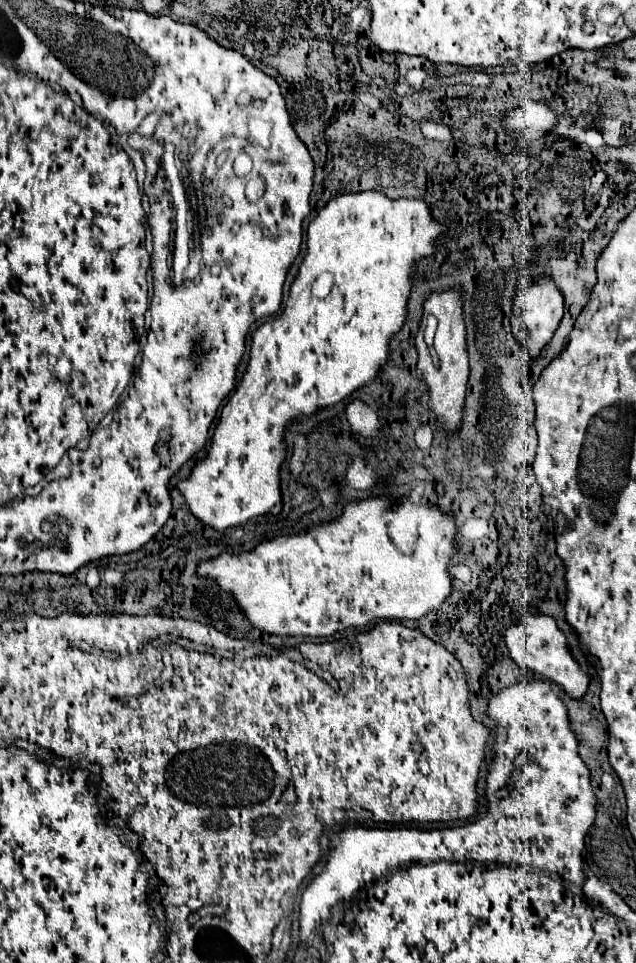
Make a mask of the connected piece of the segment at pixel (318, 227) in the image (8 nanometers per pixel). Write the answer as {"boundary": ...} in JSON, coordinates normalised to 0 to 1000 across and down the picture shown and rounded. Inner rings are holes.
{"boundary":[[[569,198],[569,200],[547,200],[547,202],[528,202],[525,207],[516,209],[516,213],[509,217],[500,219],[497,227],[484,234],[484,240],[481,240],[481,254],[484,254],[484,265],[478,267],[475,271],[475,277],[472,277],[472,283],[465,288],[465,292],[459,294],[456,298],[456,310],[453,310],[453,317],[443,321],[440,329],[437,331],[428,331],[428,333],[418,333],[415,337],[409,337],[399,346],[396,346],[396,362],[393,362],[393,375],[390,375],[390,381],[387,381],[387,387],[384,391],[377,394],[371,406],[362,410],[355,423],[349,425],[349,431],[346,431],[346,439],[336,448],[336,456],[333,456],[333,466],[327,470],[324,477],[318,477],[305,487],[302,487],[302,493],[283,502],[283,512],[289,514],[299,531],[324,545],[343,549],[343,551],[352,551],[358,547],[371,547],[371,545],[384,545],[390,539],[396,537],[406,537],[406,535],[418,535],[418,533],[440,533],[443,529],[443,516],[440,516],[440,495],[437,495],[437,487],[440,487],[440,481],[447,479],[447,443],[453,441],[456,435],[469,435],[469,433],[478,433],[478,431],[491,431],[500,423],[513,423],[513,421],[525,421],[538,414],[544,414],[550,408],[557,408],[560,404],[566,404],[569,400],[575,400],[585,391],[591,391],[591,387],[597,385],[597,381],[607,377],[607,371],[610,371],[610,354],[613,350],[632,340],[635,331],[638,331],[638,313],[642,313],[642,306],[645,306],[645,298],[648,298],[648,292],[645,292],[645,286],[648,286],[648,275],[651,275],[651,269],[660,269],[660,267],[673,267],[686,261],[682,256],[682,250],[692,248],[692,244],[698,242],[698,236],[689,234],[686,229],[679,229],[676,221],[673,221],[673,215],[667,209],[660,207],[610,207],[607,202],[594,200],[594,198]],[[506,281],[519,281],[525,283],[528,288],[528,298],[525,302],[519,304],[516,310],[497,310],[487,302],[494,290],[506,283]]]}

